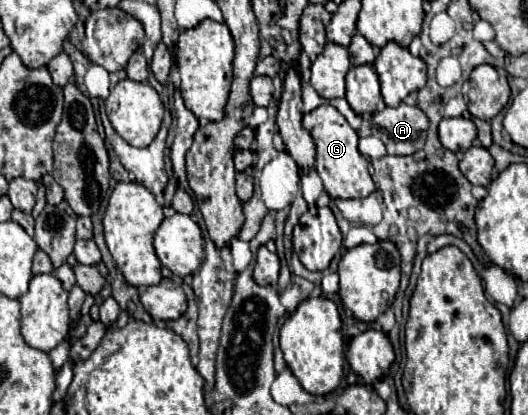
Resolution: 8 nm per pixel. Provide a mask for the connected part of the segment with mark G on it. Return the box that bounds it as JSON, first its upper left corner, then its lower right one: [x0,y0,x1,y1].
[302,106,376,198]

